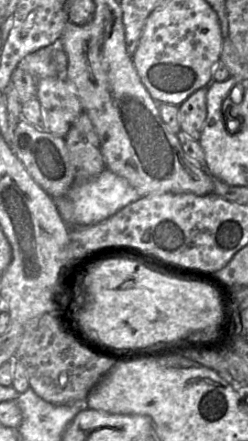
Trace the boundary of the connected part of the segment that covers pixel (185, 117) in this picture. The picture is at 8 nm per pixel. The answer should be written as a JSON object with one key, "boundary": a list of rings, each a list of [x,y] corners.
{"boundary":[[[208,86],[197,89],[178,106],[180,130],[194,140],[199,140],[207,116],[206,95]]]}

